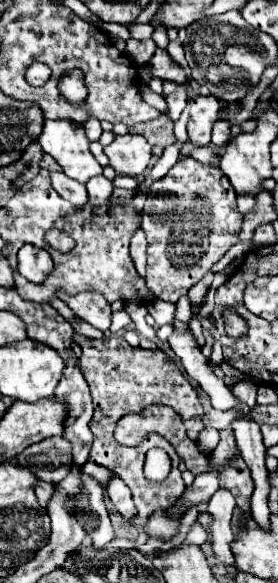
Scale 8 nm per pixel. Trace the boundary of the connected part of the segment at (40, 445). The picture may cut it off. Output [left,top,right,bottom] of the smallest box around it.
[17,438,71,484]

